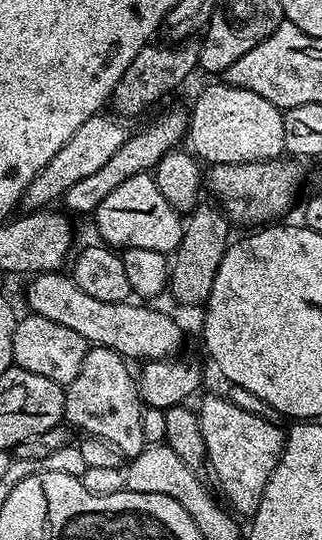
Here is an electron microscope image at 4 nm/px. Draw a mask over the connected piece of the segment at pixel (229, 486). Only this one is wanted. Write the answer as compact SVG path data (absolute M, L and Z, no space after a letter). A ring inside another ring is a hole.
M215 396L205 397L203 405L198 405L197 411L201 422L201 434L205 438L207 464L212 474L215 475L215 480L219 483L224 498L236 508L234 511L240 517L241 515L247 516L246 518L254 517L259 509L265 486L283 453L284 429L282 427L279 429L277 425L270 424L265 417L258 416L257 413L250 412L249 409L242 408L241 405L234 404L231 400L218 400Z

